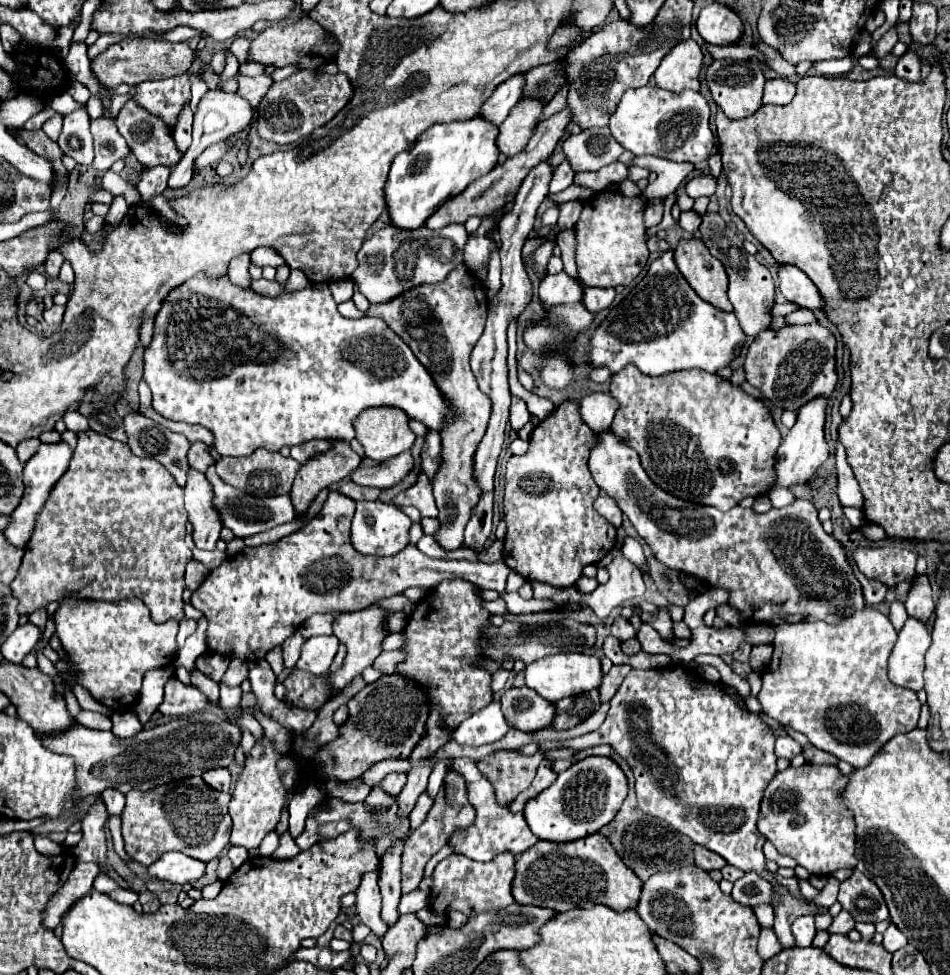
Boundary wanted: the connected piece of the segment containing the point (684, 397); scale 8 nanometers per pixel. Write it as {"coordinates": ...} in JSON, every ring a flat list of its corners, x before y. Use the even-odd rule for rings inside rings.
{"coordinates":[[628,365,620,373,612,375,610,383,610,395,620,401,620,409,612,421,614,433,622,435,628,445,638,451,642,467,666,493,690,503,728,511,744,497,760,497,772,489,770,485,776,475,774,457,780,445,780,431,776,429,768,407,760,399,750,397,730,381,714,373,702,373,700,369,648,377,634,365]]}

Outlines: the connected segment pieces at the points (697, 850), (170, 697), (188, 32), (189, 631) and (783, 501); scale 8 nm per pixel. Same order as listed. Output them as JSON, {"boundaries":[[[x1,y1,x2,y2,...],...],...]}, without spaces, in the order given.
{"boundaries":[[[700,845,694,847,694,855,696,855,696,865,702,867,704,871,722,869,726,865,726,861,722,861,722,857,718,857,716,853,710,853,708,849,702,849]],[[170,677,166,683,166,695,158,711,164,717,182,717,196,711,202,711,208,705,204,693,200,693,194,685,186,687,178,681,178,677]],[[176,27,166,35,152,35,150,39,168,39,168,41,192,41,194,37,202,37,202,31,190,27]],[[183,618,179,624,179,631,176,638,178,649,184,646,186,638,192,635,198,626,196,621,187,618]],[[782,487,780,489,772,489,768,497,770,497,770,503,772,503,774,509,776,507,785,507,794,501,794,495,788,489,782,489]]]}

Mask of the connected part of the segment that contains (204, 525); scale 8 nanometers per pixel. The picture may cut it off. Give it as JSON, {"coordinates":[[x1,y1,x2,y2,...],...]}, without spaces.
{"coordinates":[[190,469,188,471,188,483,184,489,186,499,186,511,190,517,190,523,194,525,194,545,198,549,212,551,220,539,222,521,218,517,218,511,212,507,212,485,206,481,204,473]]}

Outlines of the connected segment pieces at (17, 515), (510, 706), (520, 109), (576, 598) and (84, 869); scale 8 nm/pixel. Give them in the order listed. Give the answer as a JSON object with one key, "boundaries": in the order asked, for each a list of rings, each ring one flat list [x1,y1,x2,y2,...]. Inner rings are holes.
{"boundaries":[[[64,441,54,443,54,445,42,443,40,449,38,449,38,453,24,465,24,497,22,497,20,505,12,511,8,527,2,531,4,537,14,547,22,547,24,549,26,543,30,541,32,531,34,531,34,525,36,525,36,517,42,511,42,507,46,505,46,499,48,499,52,487,56,485,56,481,66,473,68,463,70,463,70,457,72,457,72,449]],[[528,687,508,689,502,695,502,713,512,729,534,733,540,729,550,729,554,721,554,703,538,697,538,693]],[[524,99,510,111,506,121,498,127,496,137,496,145,506,157,512,157,526,147,542,109,544,103,540,99]],[[618,541,618,547,620,547,620,553,618,553,618,555,614,557,614,561,606,567,609,572,608,583,606,583,606,585,600,585,594,593,582,595,582,593,578,593,574,587,554,591,554,589,552,589,550,585,546,585,546,583,532,583,534,597,536,597,536,599,554,599,556,603,580,603,580,605,588,605,588,607,594,609,594,613,598,613,600,619,604,619,616,605,622,605,622,603,628,601,628,599,638,599,638,597,642,597,642,593,644,593,642,573,640,573,640,569,638,569,632,561,628,561,628,559,622,555,622,541]],[[76,863,74,871,68,875,66,885,54,893,52,901,48,901,44,909,44,925,48,929,56,929,62,921,62,915,86,893,92,889,92,881,98,875,98,865,96,863]]]}

